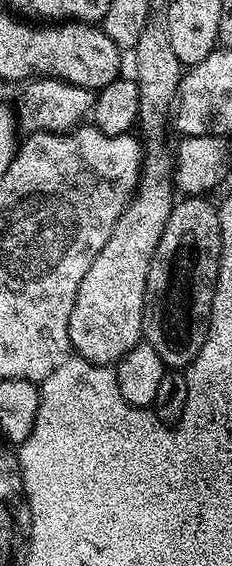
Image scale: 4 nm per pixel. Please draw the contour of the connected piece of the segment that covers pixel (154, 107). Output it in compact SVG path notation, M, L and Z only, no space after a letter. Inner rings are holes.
M149 27L135 41L127 71L136 89L135 121L127 136L133 156L131 176L116 213L109 219L107 237L103 237L95 261L91 261L71 328L72 342L85 354L96 357L111 356L133 330L141 327L141 298L151 257L173 212L174 165L183 136L180 115L188 95L187 68L175 57L171 43L165 43L161 27Z

